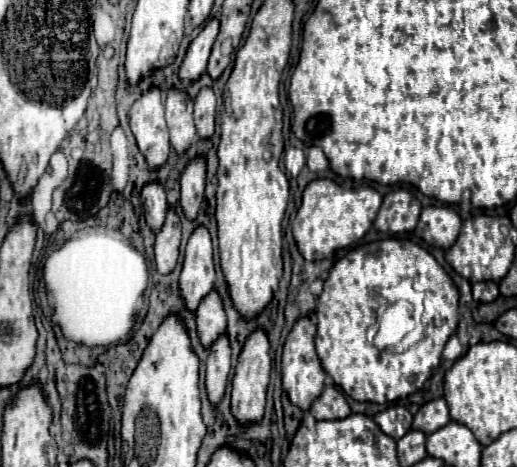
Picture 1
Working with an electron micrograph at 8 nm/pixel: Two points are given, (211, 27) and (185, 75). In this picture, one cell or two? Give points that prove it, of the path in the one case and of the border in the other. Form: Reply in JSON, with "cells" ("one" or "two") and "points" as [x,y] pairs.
{"cells":"one","points":[[196,50]]}

